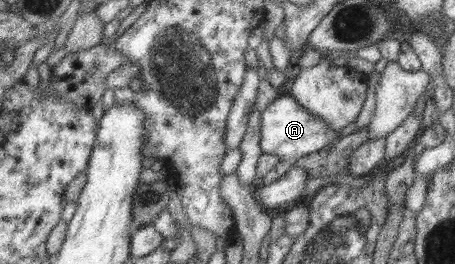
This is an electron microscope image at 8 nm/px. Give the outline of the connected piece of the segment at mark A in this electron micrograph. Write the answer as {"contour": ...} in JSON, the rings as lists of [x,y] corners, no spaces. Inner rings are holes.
{"contour":[[[284,89],[269,105],[260,108],[260,113],[259,147],[262,153],[275,155],[283,161],[295,163],[295,160],[317,152],[328,142],[337,139],[337,131],[331,131],[321,119],[305,111]]]}

